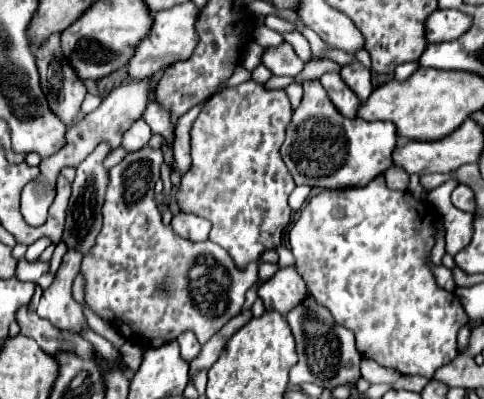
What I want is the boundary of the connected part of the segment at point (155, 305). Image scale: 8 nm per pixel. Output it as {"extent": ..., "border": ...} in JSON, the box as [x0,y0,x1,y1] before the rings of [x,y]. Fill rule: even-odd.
{"extent":[81,146,257,348],"border":[[[145,146],[127,154],[117,166],[109,170],[109,184],[103,204],[103,228],[95,238],[95,246],[91,246],[81,264],[81,272],[85,276],[85,302],[101,318],[113,322],[125,340],[137,344],[139,348],[163,346],[185,330],[195,332],[199,342],[207,342],[213,334],[217,334],[217,330],[221,330],[227,320],[241,312],[245,294],[257,280],[257,264],[249,264],[245,270],[237,270],[221,246],[213,244],[211,240],[183,240],[173,232],[171,226],[161,222],[153,192],[153,186],[159,180],[161,164],[161,150],[151,150]],[[161,282],[167,286],[167,294],[159,288]]]}

